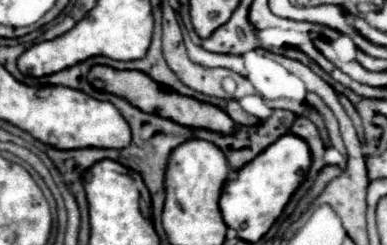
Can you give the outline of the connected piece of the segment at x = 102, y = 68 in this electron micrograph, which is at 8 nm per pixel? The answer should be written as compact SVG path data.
M94 65L88 73L88 81L94 87L98 87L106 93L114 93L118 97L124 97L126 101L130 101L140 111L160 115L160 117L170 119L174 123L180 123L184 127L208 129L208 131L216 131L216 133L222 133L222 135L230 135L230 131L234 131L234 121L222 109L218 109L214 105L208 105L208 103L200 103L192 97L178 95L176 91L164 91L164 87L154 83L154 79L150 79L142 71L118 71L118 69L106 67L106 65Z

